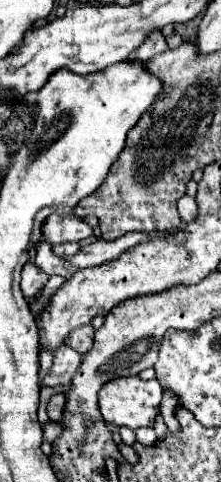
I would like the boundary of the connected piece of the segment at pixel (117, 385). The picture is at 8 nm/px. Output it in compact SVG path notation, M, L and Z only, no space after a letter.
M120 377L102 385L98 399L100 399L100 413L104 421L138 429L138 427L146 427L154 423L154 417L158 413L160 399L162 399L162 385L158 385L156 379L144 381L140 377Z

